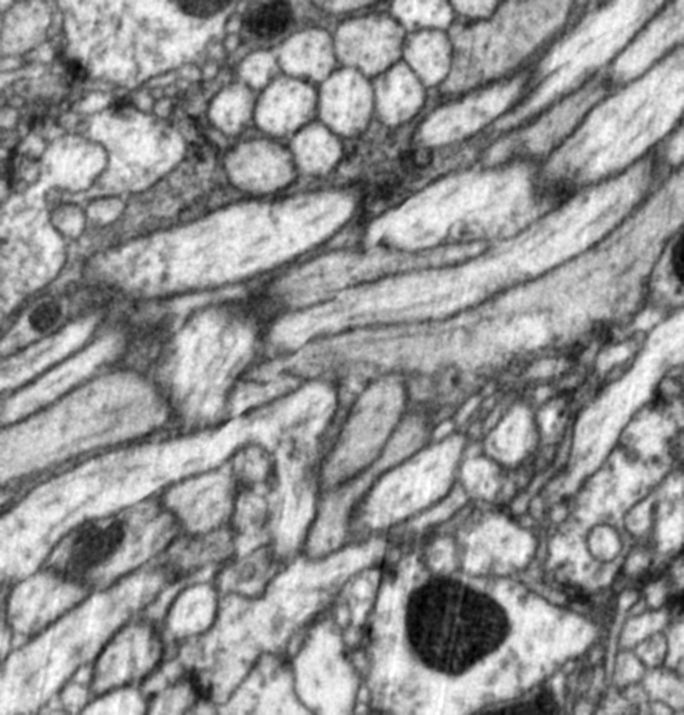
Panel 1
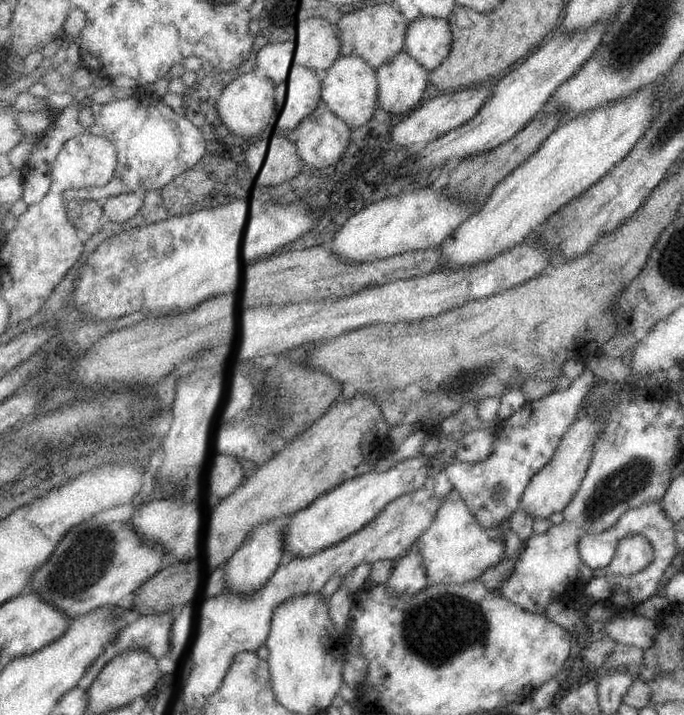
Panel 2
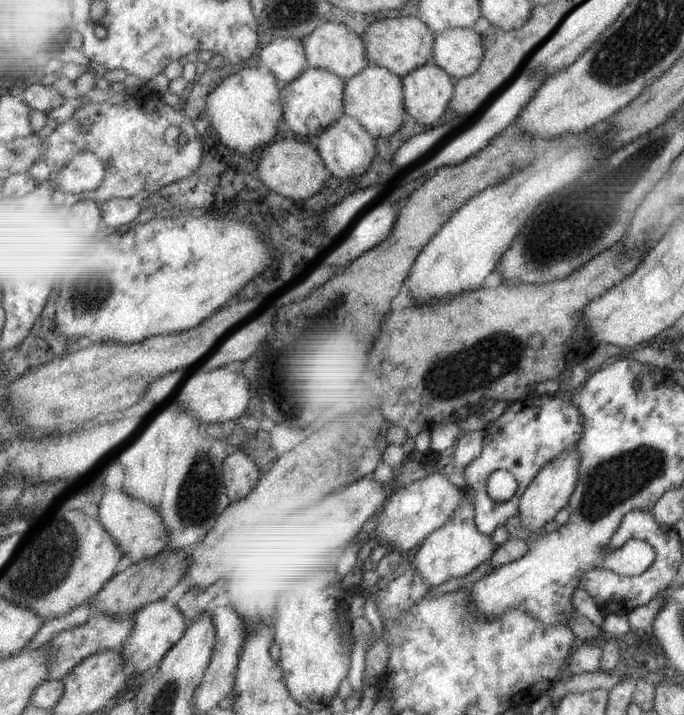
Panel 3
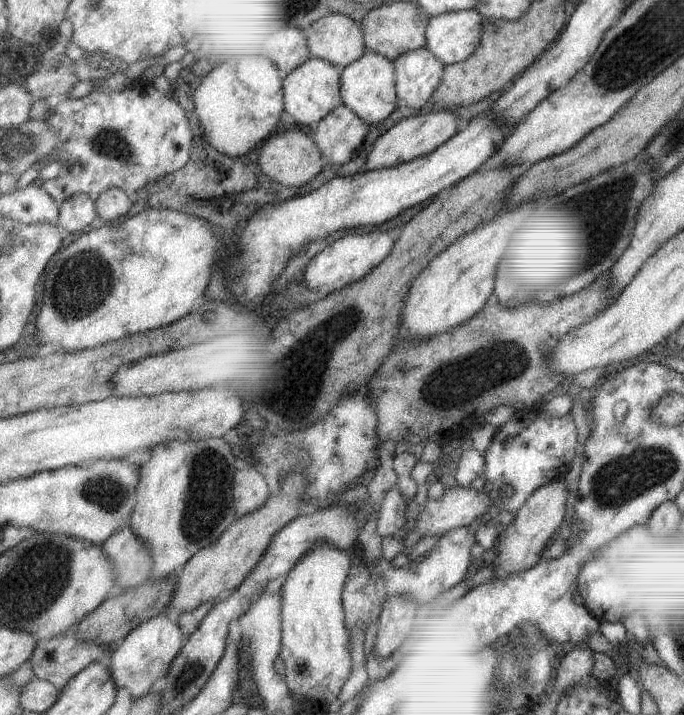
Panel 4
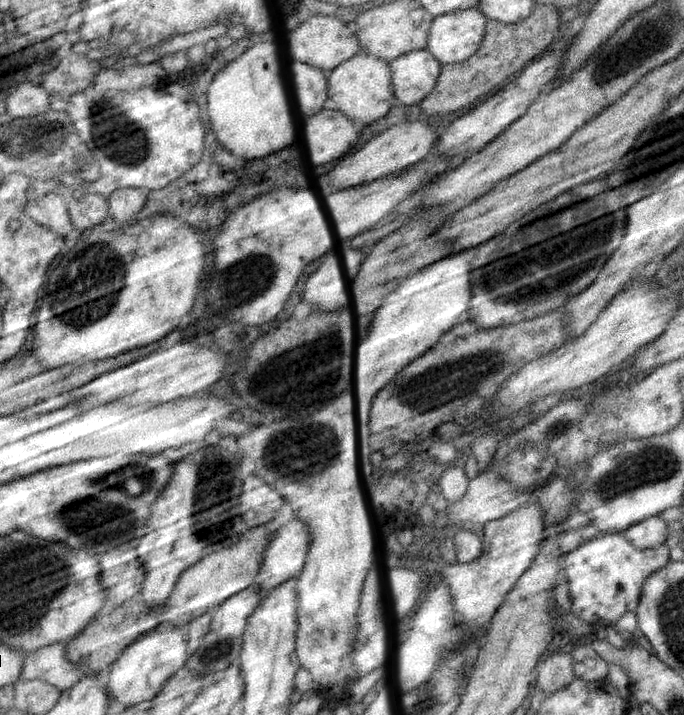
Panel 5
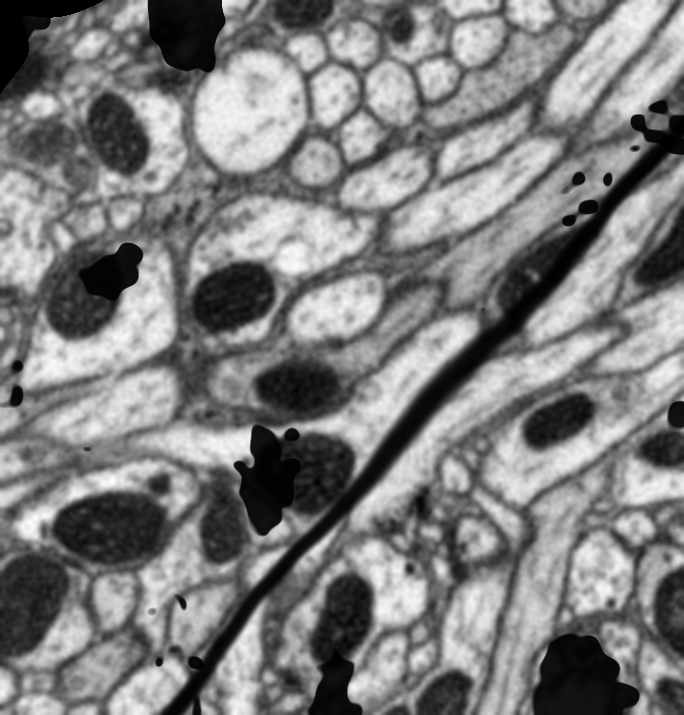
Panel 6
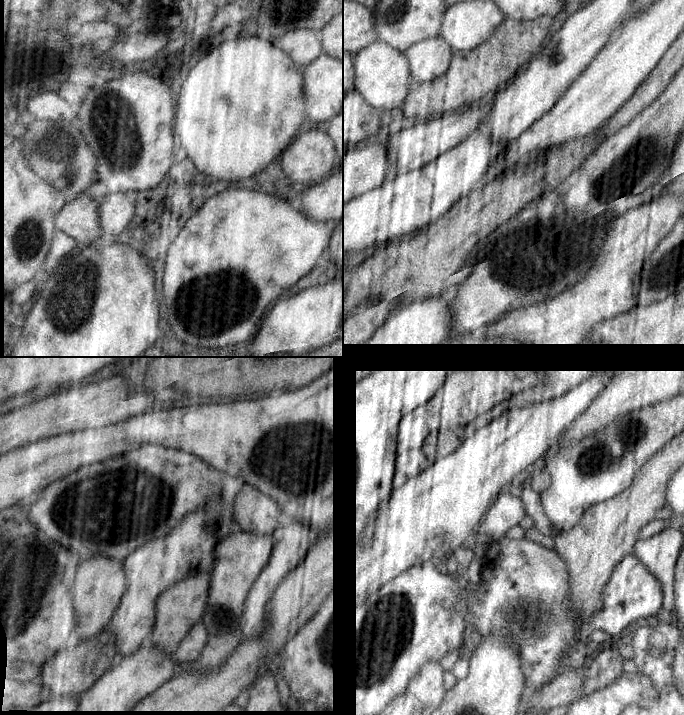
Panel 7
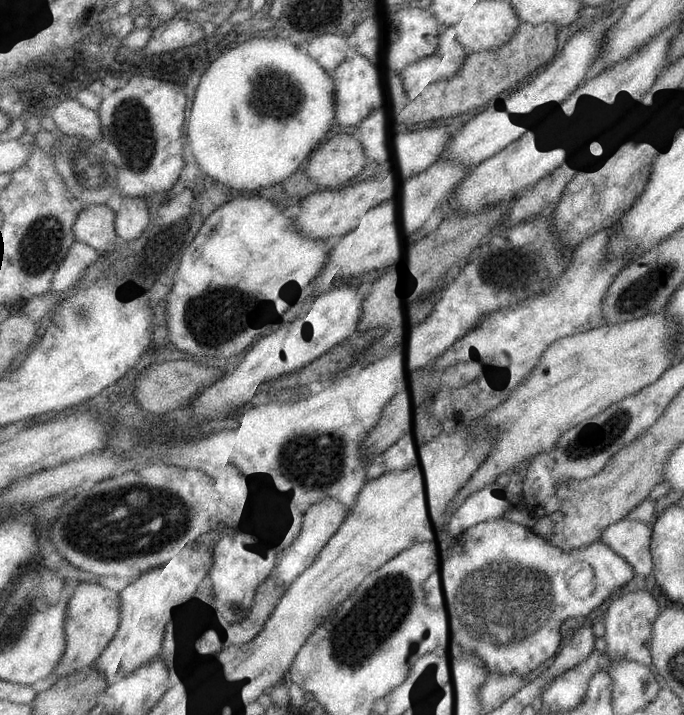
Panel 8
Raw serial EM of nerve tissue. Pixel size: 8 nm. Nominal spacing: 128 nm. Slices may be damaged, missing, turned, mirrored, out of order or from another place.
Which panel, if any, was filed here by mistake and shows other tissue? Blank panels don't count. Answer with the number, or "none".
none

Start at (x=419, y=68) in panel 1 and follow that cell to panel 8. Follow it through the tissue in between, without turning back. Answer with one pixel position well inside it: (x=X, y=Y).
(x=485, y=25)

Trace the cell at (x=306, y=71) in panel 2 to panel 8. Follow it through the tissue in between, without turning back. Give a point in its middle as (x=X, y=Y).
(x=364, y=88)

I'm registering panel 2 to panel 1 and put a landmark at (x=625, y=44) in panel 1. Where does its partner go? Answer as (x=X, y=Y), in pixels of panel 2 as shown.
(x=607, y=48)

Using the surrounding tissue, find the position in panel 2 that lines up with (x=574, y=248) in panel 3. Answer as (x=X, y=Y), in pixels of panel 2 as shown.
(x=572, y=253)

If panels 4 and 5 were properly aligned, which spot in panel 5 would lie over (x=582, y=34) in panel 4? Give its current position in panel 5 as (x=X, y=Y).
(x=575, y=35)

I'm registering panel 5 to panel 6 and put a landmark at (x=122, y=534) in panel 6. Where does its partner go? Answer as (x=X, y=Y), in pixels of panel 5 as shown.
(x=118, y=523)

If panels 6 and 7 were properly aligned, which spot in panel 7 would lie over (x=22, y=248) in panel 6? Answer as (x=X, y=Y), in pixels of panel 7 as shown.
(x=10, y=247)

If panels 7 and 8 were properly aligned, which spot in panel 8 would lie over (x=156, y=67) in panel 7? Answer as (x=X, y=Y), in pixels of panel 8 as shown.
(x=164, y=73)

